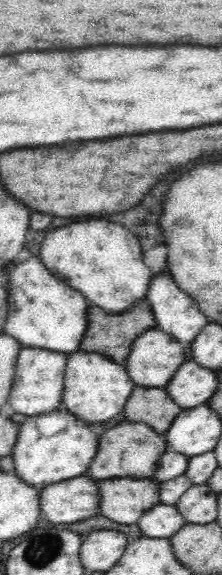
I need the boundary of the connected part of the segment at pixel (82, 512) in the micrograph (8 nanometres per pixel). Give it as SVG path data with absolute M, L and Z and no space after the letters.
M85 476L50 484L39 490L40 512L51 524L73 524L97 514L97 484Z

